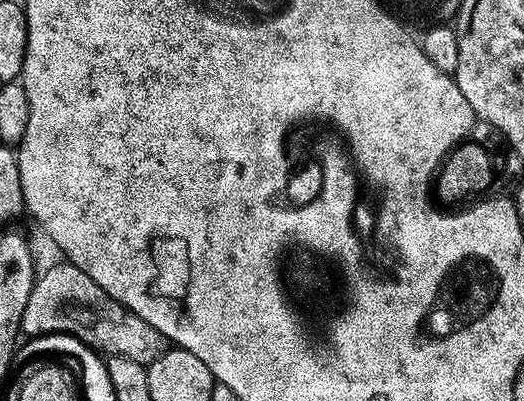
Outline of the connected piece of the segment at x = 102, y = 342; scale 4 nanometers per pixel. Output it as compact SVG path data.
M61 261L55 267L50 267L46 272L37 276L32 293L28 297L28 305L24 309L21 330L30 337L41 337L47 332L57 332L58 310L63 307L70 311L69 330L83 343L94 351L109 357L128 357L128 361L136 361L148 365L162 356L167 350L168 341L144 317L132 313L120 301L116 301L84 269L80 269L75 263Z

